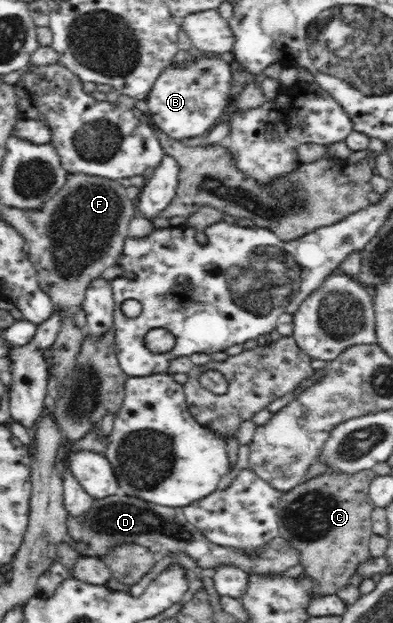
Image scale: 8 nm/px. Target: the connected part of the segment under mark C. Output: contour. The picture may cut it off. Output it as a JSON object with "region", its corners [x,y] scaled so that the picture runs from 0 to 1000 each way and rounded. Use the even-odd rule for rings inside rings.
{"region":[[[944,753],[908,754],[903,759],[880,758],[847,758],[847,759],[822,759],[802,764],[799,767],[786,767],[781,772],[771,774],[758,782],[740,785],[735,790],[725,790],[718,795],[718,803],[710,806],[710,839],[707,839],[707,859],[723,867],[730,867],[751,881],[761,886],[761,907],[774,910],[776,921],[766,921],[766,926],[786,926],[791,933],[807,934],[807,947],[812,947],[812,955],[847,955],[855,953],[868,944],[878,942],[891,936],[891,926],[903,921],[903,910],[929,900],[939,894],[939,865],[949,859],[949,848],[944,846],[944,817],[949,817],[949,804],[936,798],[941,775],[952,770],[954,758]]]}

